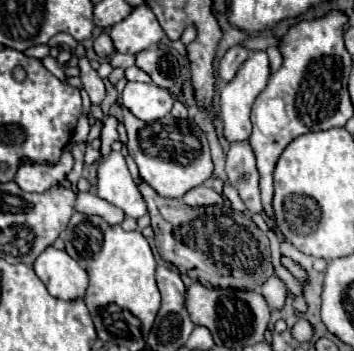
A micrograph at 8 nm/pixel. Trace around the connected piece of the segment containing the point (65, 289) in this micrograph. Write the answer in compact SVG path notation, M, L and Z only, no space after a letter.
M47 247L35 259L33 269L47 287L49 295L57 299L75 301L75 299L83 299L87 293L87 285L89 285L87 273L65 251Z

